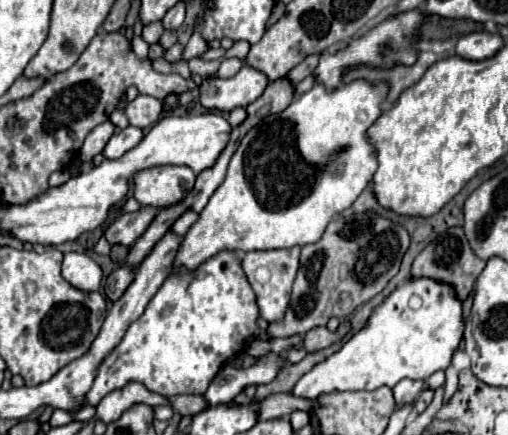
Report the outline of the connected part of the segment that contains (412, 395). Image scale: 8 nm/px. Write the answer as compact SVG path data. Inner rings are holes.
M410 378L400 380L400 382L394 386L396 404L414 402L414 400L418 398L418 394L422 392L422 388L424 388L424 382L422 382L422 380L410 380Z

